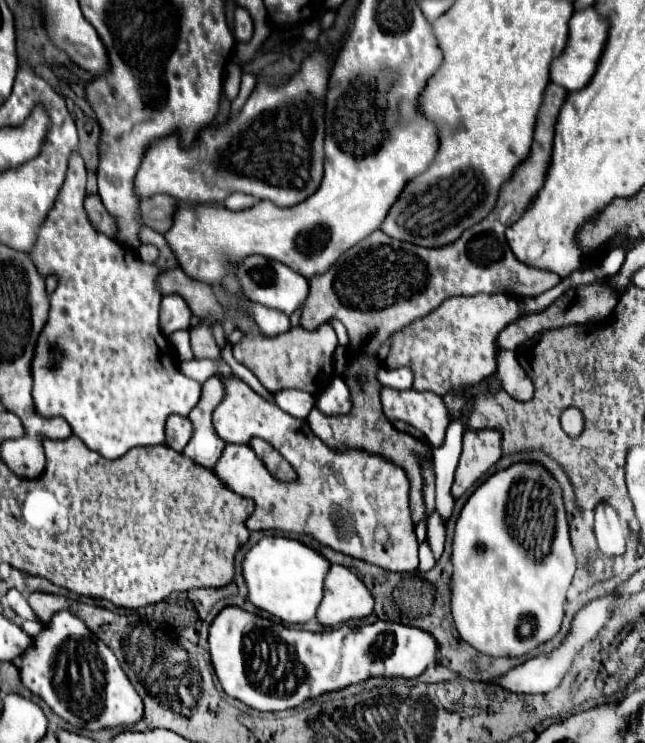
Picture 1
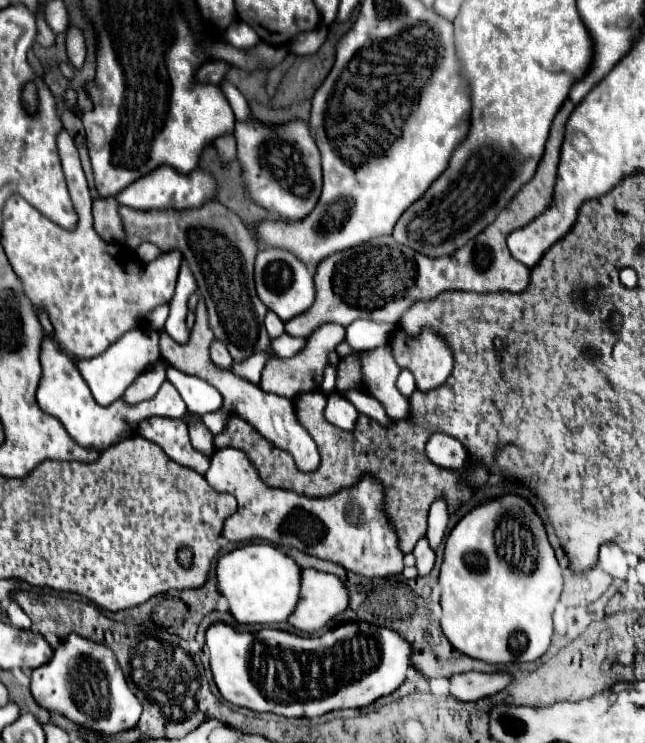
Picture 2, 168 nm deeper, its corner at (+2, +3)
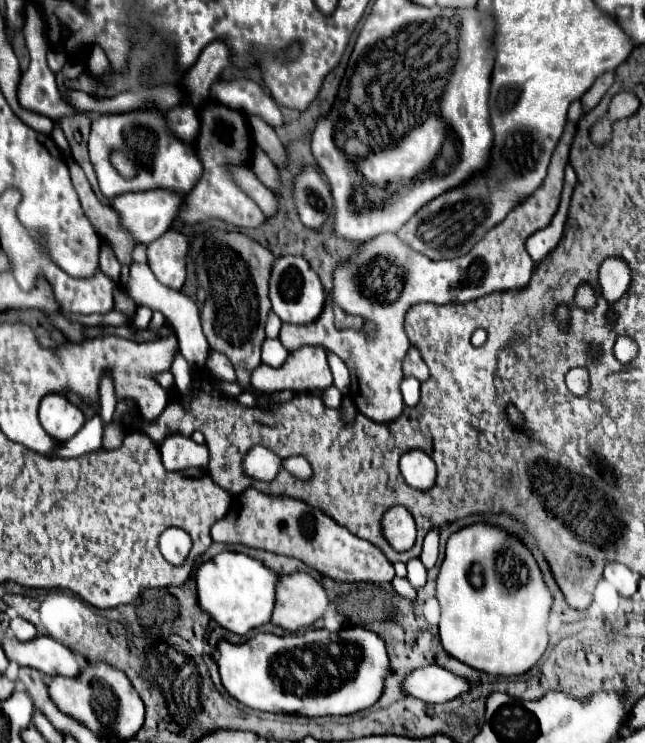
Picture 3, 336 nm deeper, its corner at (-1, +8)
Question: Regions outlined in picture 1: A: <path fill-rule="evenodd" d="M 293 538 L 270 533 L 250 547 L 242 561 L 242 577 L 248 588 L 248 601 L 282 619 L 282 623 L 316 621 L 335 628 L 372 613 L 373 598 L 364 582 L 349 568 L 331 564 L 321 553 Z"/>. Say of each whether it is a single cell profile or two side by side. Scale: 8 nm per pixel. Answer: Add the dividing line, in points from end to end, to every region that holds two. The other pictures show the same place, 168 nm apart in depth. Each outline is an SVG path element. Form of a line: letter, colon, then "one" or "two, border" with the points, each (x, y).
A: two, border (330, 563), (322, 579), (322, 593), (314, 612), (314, 620)

